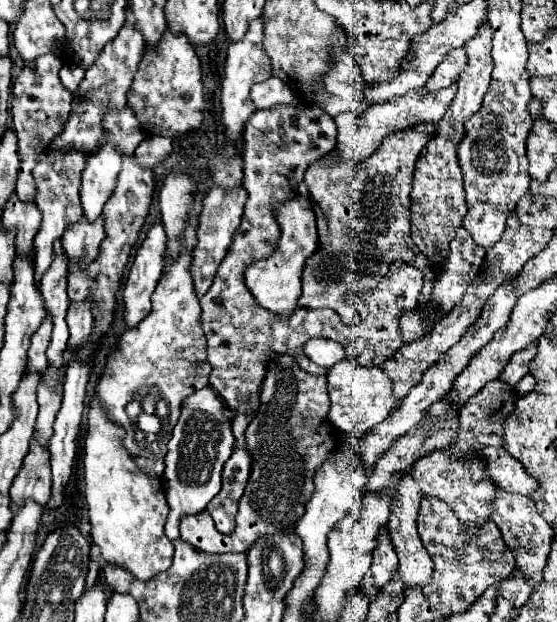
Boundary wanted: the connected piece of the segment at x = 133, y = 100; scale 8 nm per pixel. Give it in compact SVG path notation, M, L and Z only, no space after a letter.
M164 30L154 46L144 46L144 54L138 64L126 104L134 110L134 116L148 134L172 138L200 128L204 108L202 70L192 44L182 32L174 34Z

